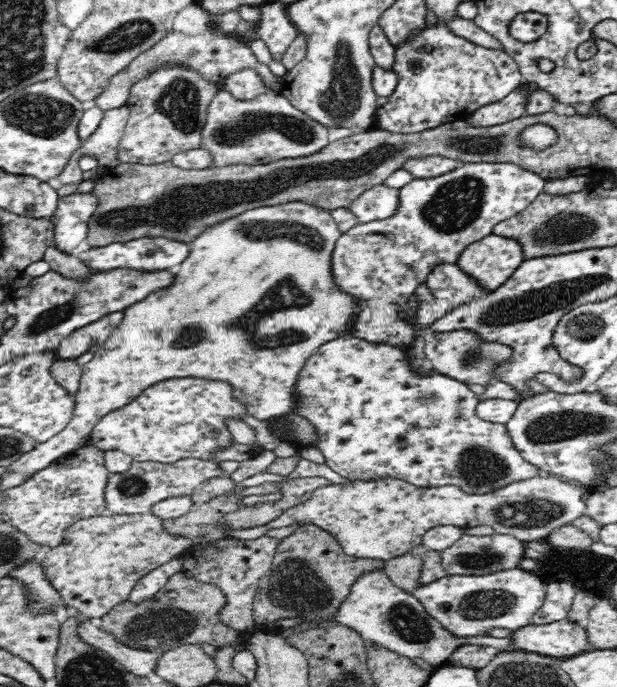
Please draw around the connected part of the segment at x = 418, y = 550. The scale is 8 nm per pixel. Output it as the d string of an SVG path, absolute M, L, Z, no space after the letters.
M421 543L412 547L399 557L387 560L384 568L391 581L402 590L410 592L420 584L420 570L423 564L423 556L427 549Z

